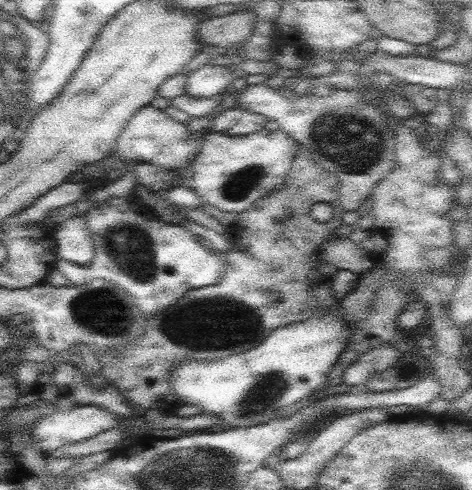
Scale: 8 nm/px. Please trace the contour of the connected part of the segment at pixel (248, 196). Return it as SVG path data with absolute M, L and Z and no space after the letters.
M264 128L243 136L227 136L223 133L204 132L200 150L192 160L190 186L202 199L219 211L241 213L254 201L276 190L284 181L296 151L301 148L285 132L267 131Z

